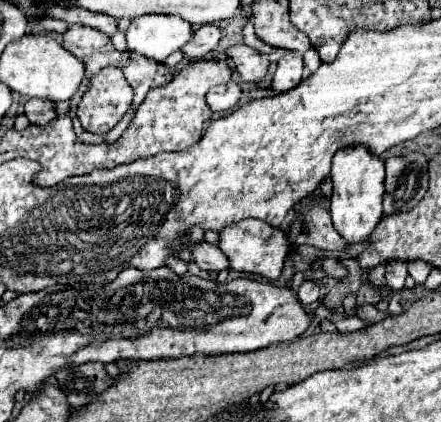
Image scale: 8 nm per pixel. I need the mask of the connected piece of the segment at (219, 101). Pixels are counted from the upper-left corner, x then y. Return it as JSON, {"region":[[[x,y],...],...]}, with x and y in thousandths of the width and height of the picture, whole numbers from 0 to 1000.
{"region":[[[519,192],[510,201],[488,201],[465,225],[469,249],[478,249],[478,263],[519,263],[528,258],[546,235],[546,206],[533,192]]]}

